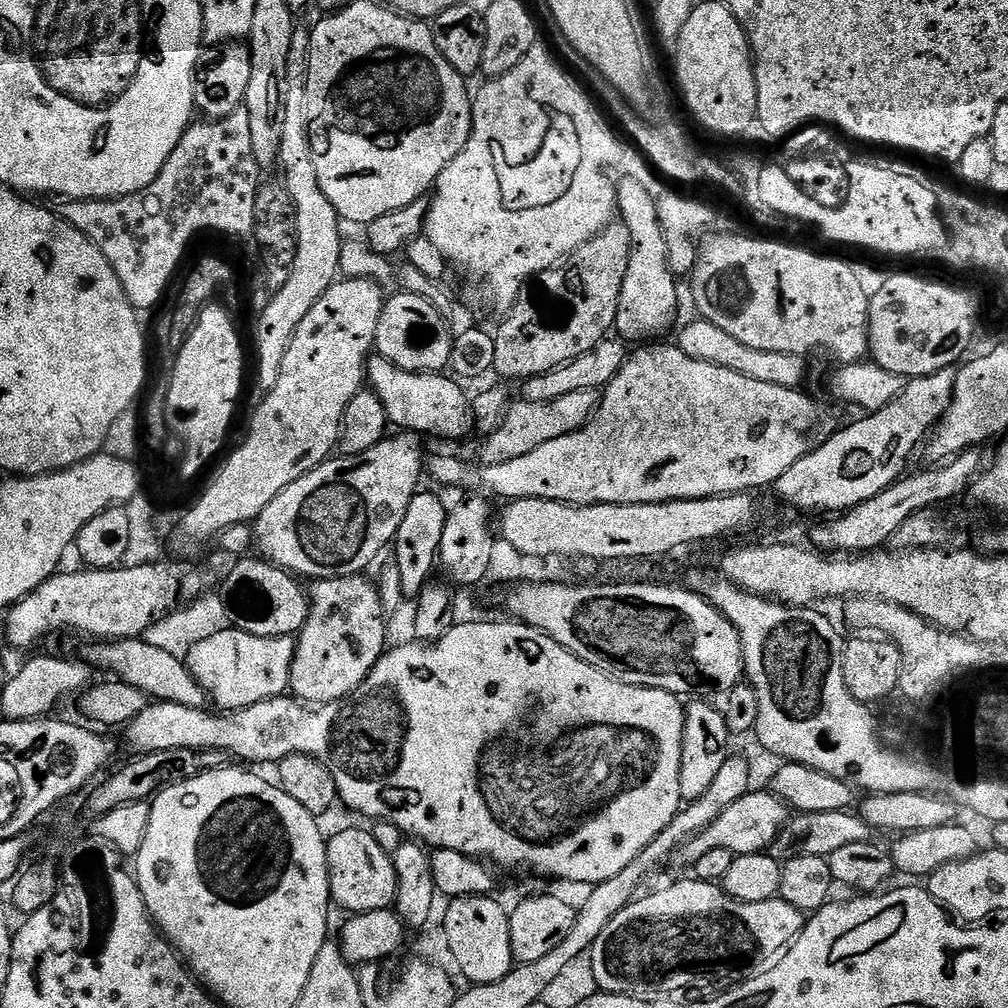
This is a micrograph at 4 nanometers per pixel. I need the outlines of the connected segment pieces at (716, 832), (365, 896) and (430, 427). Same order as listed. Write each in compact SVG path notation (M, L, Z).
M749 791L748 795L738 802L726 806L726 810L718 814L718 818L714 818L714 822L710 822L710 826L706 826L706 830L702 830L699 836L687 845L687 859L697 860L702 858L702 854L710 854L710 850L730 850L733 857L767 853L771 849L768 847L775 842L776 835L787 826L790 809L787 804L765 792Z
M340 832L327 841L328 845L328 881L332 887L332 900L340 903L348 914L373 912L383 908L392 908L396 902L396 868L392 857L368 832Z
M376 354L368 361L366 384L378 394L388 414L389 425L405 428L408 432L429 432L444 440L460 440L473 435L474 419L470 396L459 388L455 379L444 374L419 374L404 372L394 366L385 356Z

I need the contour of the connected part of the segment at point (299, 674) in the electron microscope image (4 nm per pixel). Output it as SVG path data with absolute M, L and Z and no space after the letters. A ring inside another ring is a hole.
M364 576L359 577L344 577L342 579L330 579L315 581L308 590L309 610L307 616L306 626L303 632L300 633L296 640L296 661L292 664L292 682L290 685L291 695L300 701L309 704L324 704L334 703L336 701L343 701L352 695L361 683L370 675L377 664L380 663L382 657L385 655L386 647L384 648L384 621L385 617L381 613L381 607L378 603L378 590L375 583L368 582Z

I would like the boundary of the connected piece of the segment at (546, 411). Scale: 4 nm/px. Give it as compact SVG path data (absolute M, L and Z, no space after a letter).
M578 390L578 394L568 394L566 398L558 398L549 404L525 403L523 407L517 412L509 411L500 428L487 437L488 449L485 450L483 458L487 463L501 464L507 460L522 458L538 450L538 446L546 442L554 442L556 438L579 432L596 415L598 396L596 392Z

